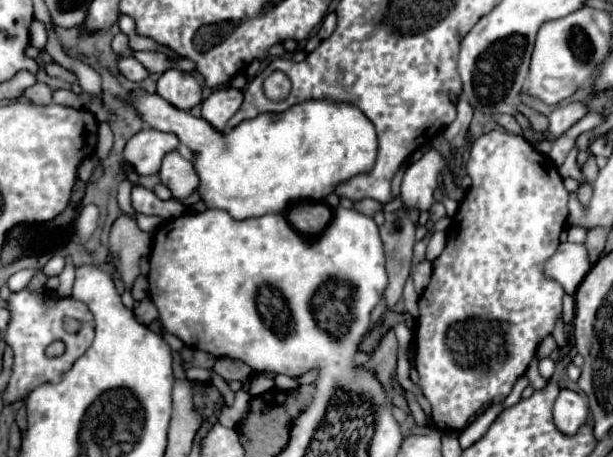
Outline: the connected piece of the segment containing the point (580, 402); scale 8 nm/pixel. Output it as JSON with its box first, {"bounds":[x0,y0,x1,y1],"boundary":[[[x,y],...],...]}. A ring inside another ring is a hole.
{"bounds":[554,388,588,434],"boundary":[[[562,388],[554,402],[554,424],[564,434],[574,434],[588,416],[588,398],[574,390]]]}

